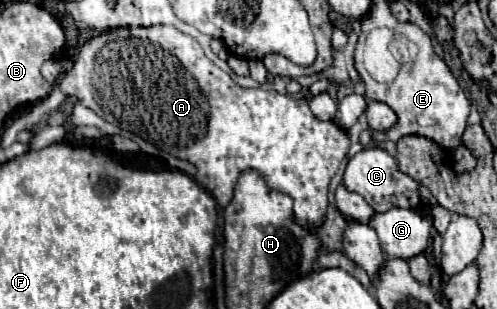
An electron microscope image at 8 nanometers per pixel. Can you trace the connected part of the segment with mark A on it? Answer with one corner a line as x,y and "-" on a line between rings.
118,27
86,41
74,67
62,77
60,89
86,103
108,123
130,131
158,149
196,165
196,181
212,193
220,207
226,207
234,195
238,177
246,171
258,171
270,189
294,199
292,219
316,233
324,223
328,209
328,185
336,175
344,155
350,149
350,135
334,121
320,121
312,115
306,97
290,97
260,87
246,89
232,81
228,73
216,67
202,51
196,39
180,33
176,27

